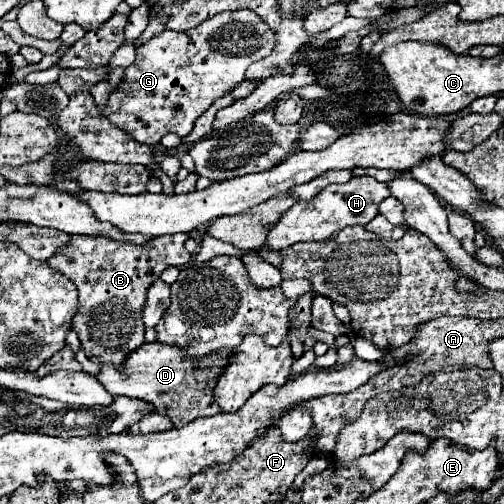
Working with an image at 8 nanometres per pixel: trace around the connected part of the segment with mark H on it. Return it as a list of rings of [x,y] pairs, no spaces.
[[[353,177],[349,183],[329,185],[313,199],[303,201],[303,207],[297,207],[295,203],[289,211],[285,211],[279,221],[269,229],[263,247],[271,251],[281,251],[297,241],[325,241],[347,225],[367,225],[379,215],[379,203],[389,195],[389,187],[371,177]]]

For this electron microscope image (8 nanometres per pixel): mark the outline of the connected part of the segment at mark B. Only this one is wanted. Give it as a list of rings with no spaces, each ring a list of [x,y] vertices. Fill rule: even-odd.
[[[175,233],[155,237],[147,247],[131,247],[131,243],[111,243],[111,239],[83,239],[83,235],[75,235],[71,237],[71,247],[63,247],[55,259],[49,259],[49,265],[69,277],[79,289],[79,311],[73,317],[73,331],[79,335],[81,347],[89,359],[119,369],[127,355],[145,343],[143,303],[147,301],[147,289],[167,267],[183,267],[193,261],[193,255],[183,247],[187,239],[187,233]]]

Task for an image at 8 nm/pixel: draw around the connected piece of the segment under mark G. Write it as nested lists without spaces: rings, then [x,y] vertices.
[[[249,9],[219,13],[183,33],[165,29],[137,47],[135,63],[125,69],[123,81],[111,93],[103,115],[117,127],[123,127],[123,131],[135,135],[139,143],[151,147],[167,133],[185,137],[219,97],[245,81],[247,67],[267,57],[273,47],[273,31]]]

